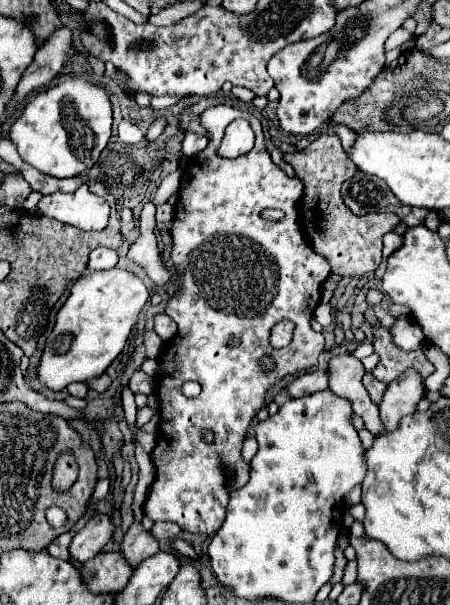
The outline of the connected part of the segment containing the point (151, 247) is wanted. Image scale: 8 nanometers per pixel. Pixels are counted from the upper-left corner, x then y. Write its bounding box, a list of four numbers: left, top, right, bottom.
[127,201,171,287]

